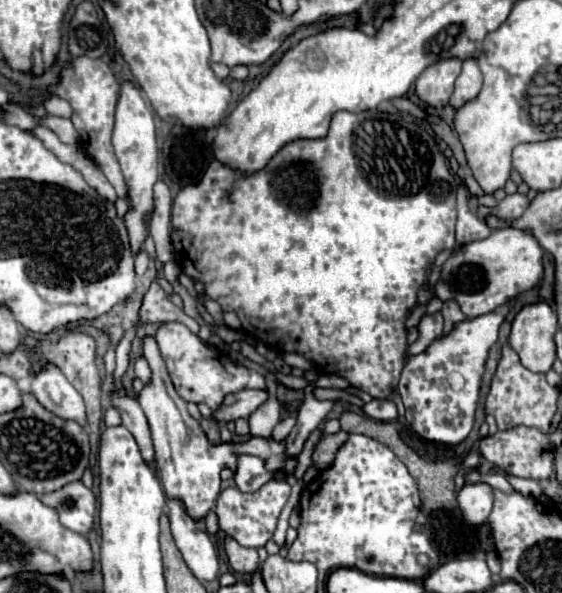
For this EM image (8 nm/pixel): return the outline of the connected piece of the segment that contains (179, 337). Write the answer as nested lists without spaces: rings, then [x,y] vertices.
[[[162,323],[160,329],[156,331],[156,341],[168,365],[172,383],[184,401],[206,403],[214,411],[220,407],[222,399],[228,393],[236,393],[240,389],[262,389],[264,391],[266,387],[266,381],[260,373],[246,369],[244,365],[232,363],[228,357],[218,353],[214,347],[208,347],[204,341],[200,341],[182,323]]]

